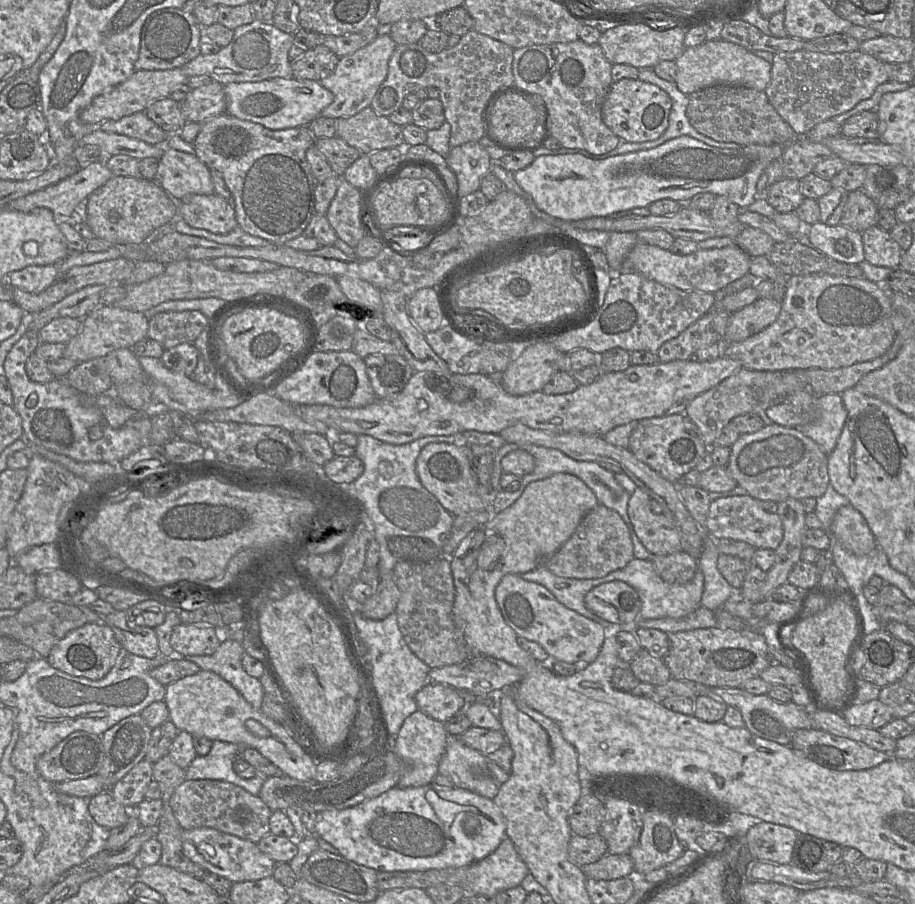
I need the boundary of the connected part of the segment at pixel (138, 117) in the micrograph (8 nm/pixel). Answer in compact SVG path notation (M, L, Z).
M144 111L133 113L118 120L104 121L98 127L107 133L126 135L156 146L164 146L169 135Z

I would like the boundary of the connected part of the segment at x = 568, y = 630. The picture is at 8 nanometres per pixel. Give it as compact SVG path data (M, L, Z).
M507 574L496 586L495 599L517 636L540 644L551 657L572 664L590 664L598 657L605 641L604 627L564 606L544 586Z

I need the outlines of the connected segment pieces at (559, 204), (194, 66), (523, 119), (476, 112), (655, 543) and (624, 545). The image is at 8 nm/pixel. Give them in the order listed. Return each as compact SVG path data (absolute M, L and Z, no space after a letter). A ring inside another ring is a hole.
M682 135L655 148L603 160L593 160L581 154L540 155L528 167L514 172L514 178L538 209L566 221L608 216L649 206L661 199L688 204L693 196L703 192L725 196L741 209L746 209L759 196L759 177L772 161L780 160L784 147L751 144L737 149L721 149Z
M253 20L233 30L231 42L215 54L199 54L181 68L190 77L207 75L224 85L232 82L257 82L271 78L292 78L288 52L294 43L292 34L278 29L273 23Z
M508 93L488 111L492 133L505 145L526 142L538 125L538 111L519 94Z
M474 29L461 36L453 47L430 52L420 43L398 44L388 62L385 80L373 97L370 107L388 117L402 106L409 93L424 87L439 89L444 115L451 125L450 147L479 142L483 137L483 111L488 98L497 90L514 84L514 49Z
M640 487L630 495L627 512L637 537L653 556L682 551L676 525L664 513L654 513L650 501L650 495Z
M599 503L583 517L573 535L559 550L547 558L540 566L546 567L558 577L596 579L602 578L615 570L624 568L633 558L633 543L626 523L616 511Z

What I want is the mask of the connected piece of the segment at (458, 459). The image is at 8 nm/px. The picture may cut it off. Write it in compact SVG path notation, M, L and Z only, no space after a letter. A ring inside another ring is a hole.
M429 443L416 460L416 471L422 485L453 516L485 509L485 501L478 493L479 481L469 445Z

